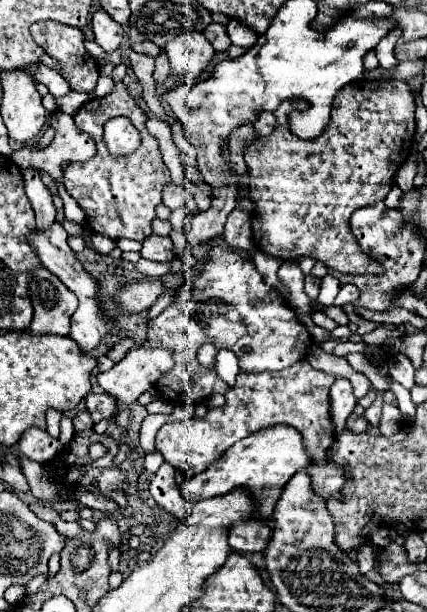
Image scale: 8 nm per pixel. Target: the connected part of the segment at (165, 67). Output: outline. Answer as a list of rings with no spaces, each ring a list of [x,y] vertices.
[[[162,49],[160,55],[158,55],[155,59],[155,70],[153,72],[155,82],[163,83],[168,77],[169,71],[170,64],[168,61],[168,57],[164,49]]]

